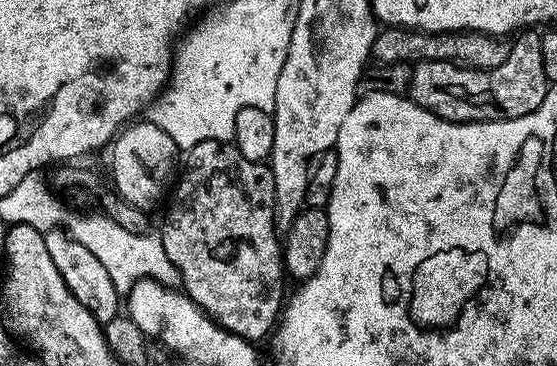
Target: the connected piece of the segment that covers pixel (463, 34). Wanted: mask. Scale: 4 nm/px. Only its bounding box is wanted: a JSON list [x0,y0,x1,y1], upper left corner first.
[372,26,513,71]

